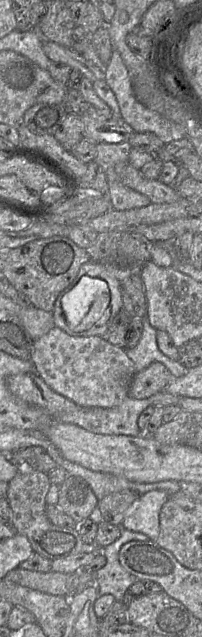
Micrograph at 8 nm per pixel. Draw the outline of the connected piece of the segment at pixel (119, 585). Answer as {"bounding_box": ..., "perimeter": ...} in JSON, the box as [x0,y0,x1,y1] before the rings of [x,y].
{"bounding_box":[94,528,151,601],"perimeter":[[[121,528],[120,537],[102,549],[107,560],[105,566],[94,573],[94,585],[100,595],[110,594],[117,601],[123,601],[128,588],[138,580],[134,575],[125,571],[119,562],[121,547],[130,541],[151,540],[143,533]]]}

